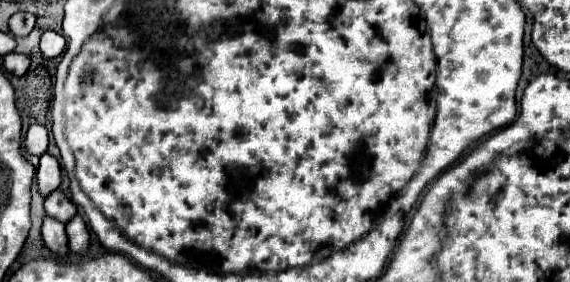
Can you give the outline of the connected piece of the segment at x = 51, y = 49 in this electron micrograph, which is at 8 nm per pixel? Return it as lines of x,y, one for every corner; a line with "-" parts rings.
47,30
41,36
41,54
45,58
57,58
65,50
65,38
59,32

